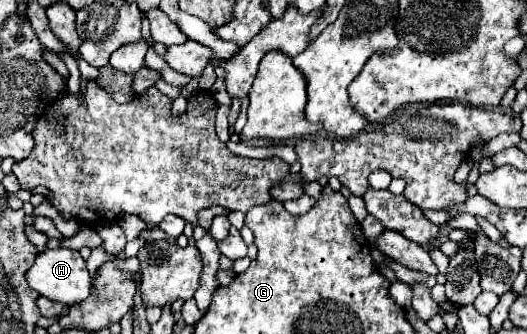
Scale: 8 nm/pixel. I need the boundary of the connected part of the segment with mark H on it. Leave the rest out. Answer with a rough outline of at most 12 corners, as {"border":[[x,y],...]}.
{"border":[[78,250],[38,254],[28,284],[54,302],[88,298],[92,278]]}

